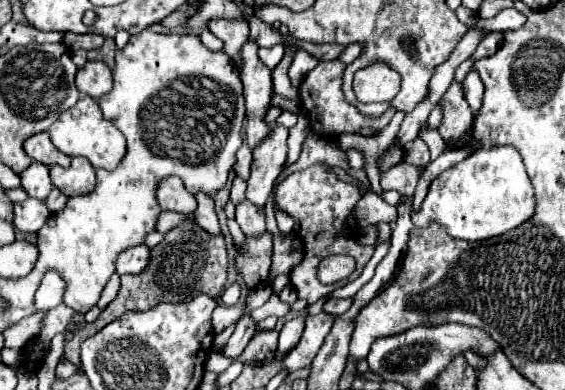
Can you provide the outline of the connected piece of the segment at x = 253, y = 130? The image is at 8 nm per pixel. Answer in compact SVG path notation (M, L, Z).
M247 41L243 45L243 71L241 71L243 91L245 91L245 105L247 105L247 143L251 149L259 145L261 139L267 137L271 125L263 121L271 93L273 93L273 81L271 81L271 69L261 63L257 57L257 45L253 41Z

